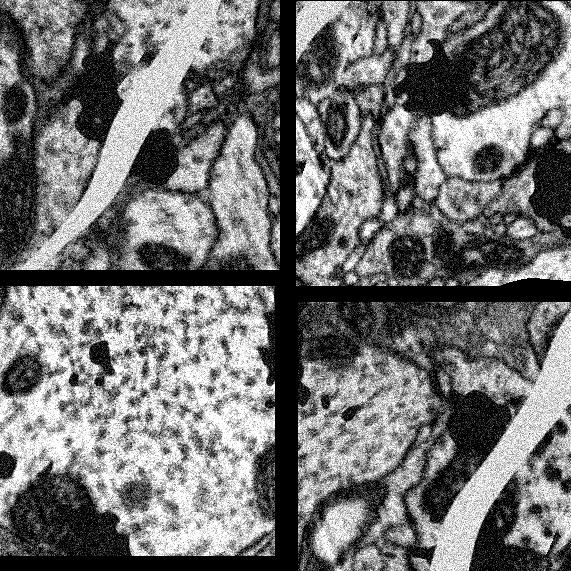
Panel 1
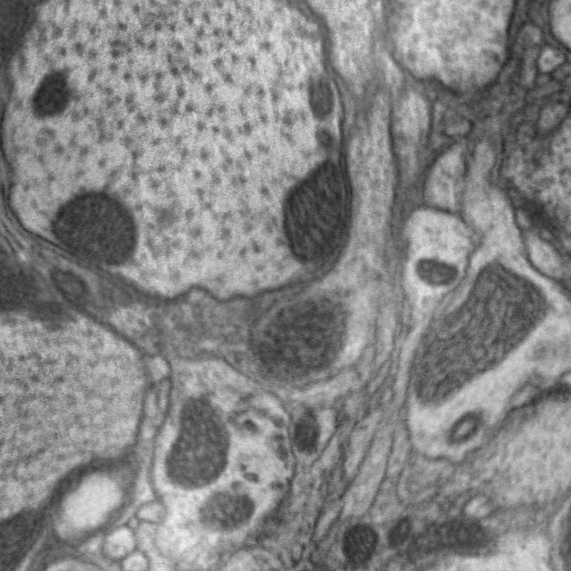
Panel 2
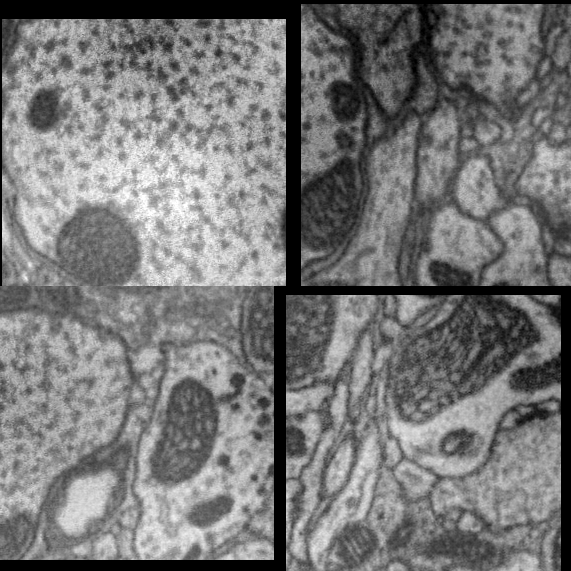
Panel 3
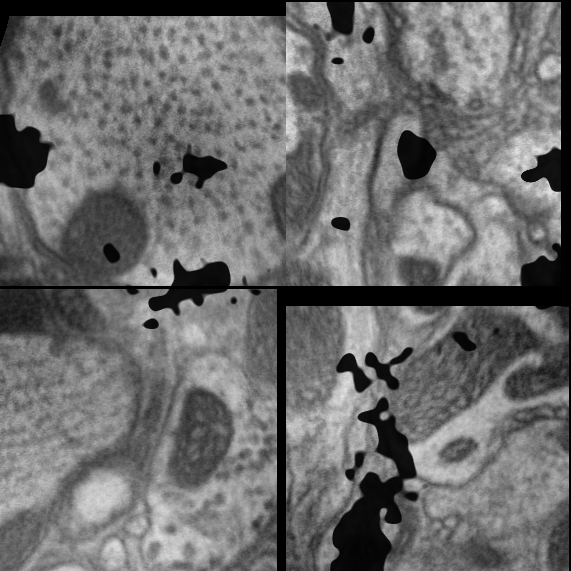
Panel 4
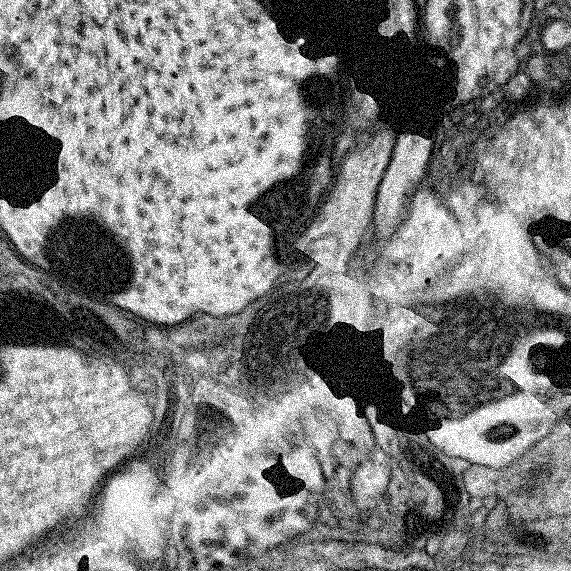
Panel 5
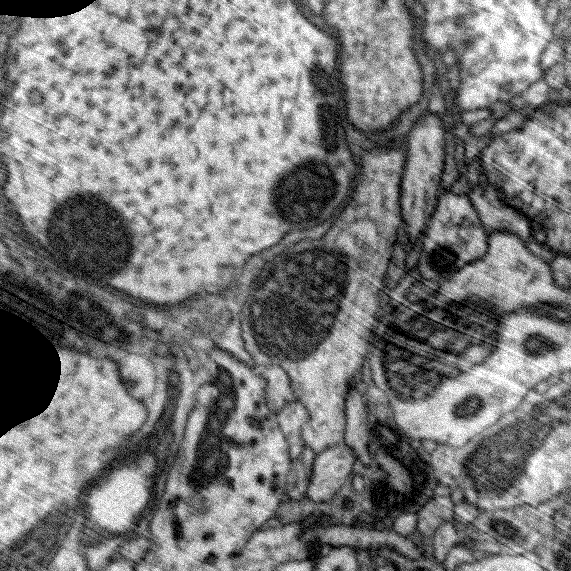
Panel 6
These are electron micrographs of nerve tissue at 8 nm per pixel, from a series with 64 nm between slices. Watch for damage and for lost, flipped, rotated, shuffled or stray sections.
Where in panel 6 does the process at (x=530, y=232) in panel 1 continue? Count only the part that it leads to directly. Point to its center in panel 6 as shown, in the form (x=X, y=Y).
(x=463, y=514)

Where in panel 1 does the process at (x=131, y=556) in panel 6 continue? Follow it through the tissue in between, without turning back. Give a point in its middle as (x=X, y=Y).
(x=400, y=536)

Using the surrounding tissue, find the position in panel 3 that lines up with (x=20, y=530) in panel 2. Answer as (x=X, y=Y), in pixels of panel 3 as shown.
(x=11, y=538)

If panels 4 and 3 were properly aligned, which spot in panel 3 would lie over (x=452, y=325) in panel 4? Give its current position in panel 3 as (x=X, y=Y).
(x=454, y=311)

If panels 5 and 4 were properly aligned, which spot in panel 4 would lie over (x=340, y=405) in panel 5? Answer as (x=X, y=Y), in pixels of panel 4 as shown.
(x=329, y=440)

